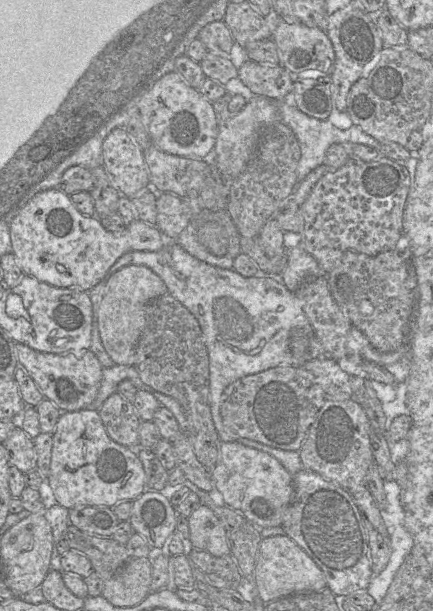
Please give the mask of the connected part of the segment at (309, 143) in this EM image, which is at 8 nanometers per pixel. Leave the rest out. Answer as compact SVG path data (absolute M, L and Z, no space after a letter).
M278 101L277 106L281 121L294 132L300 146L301 157L296 170L297 185L312 170L314 170L319 165L324 164L325 154L330 145L334 143L342 145L363 144L375 148L375 144L378 142L376 139L363 132L361 128L355 124L346 130L341 130L335 127L327 119L319 120L313 117L309 117L300 111L296 106L289 106L282 101Z

